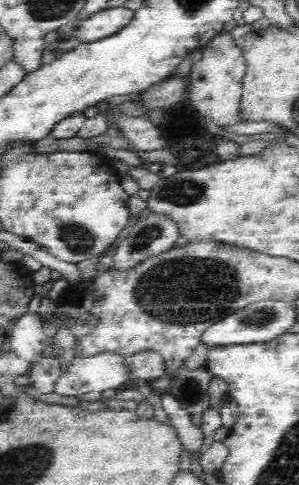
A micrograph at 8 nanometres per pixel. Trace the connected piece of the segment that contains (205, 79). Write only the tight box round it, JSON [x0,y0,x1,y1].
[188,31,245,125]

